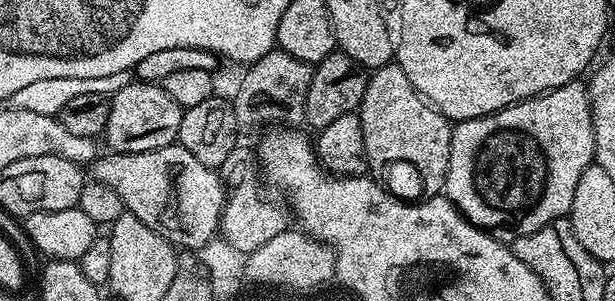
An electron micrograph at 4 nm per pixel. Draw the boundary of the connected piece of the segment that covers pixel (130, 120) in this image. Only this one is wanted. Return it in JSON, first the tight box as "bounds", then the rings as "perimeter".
{"bounds":[103,82,184,152],"perimeter":[[[133,82],[122,86],[122,90],[111,93],[108,102],[108,121],[103,139],[108,139],[112,152],[141,152],[154,150],[167,144],[177,143],[182,126],[184,109],[166,94],[163,86],[156,82]]]}

